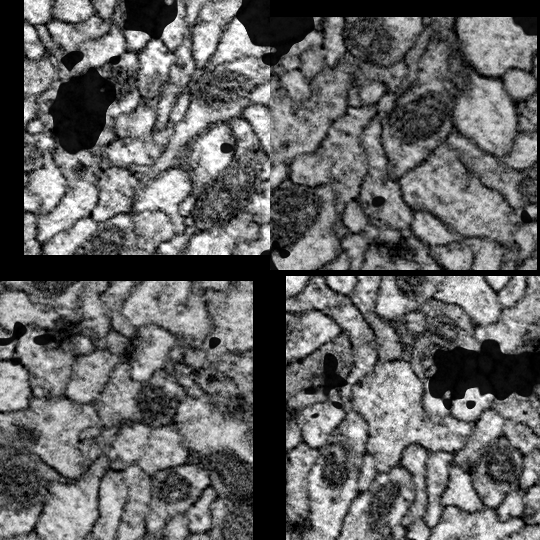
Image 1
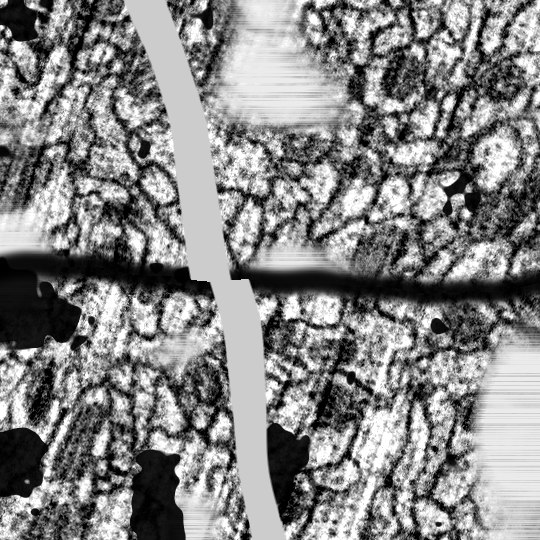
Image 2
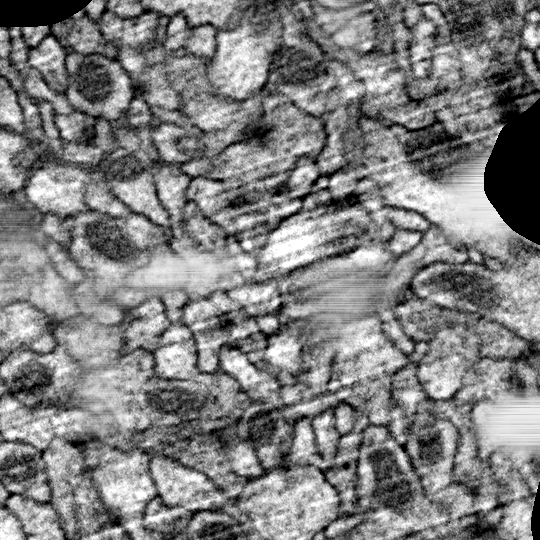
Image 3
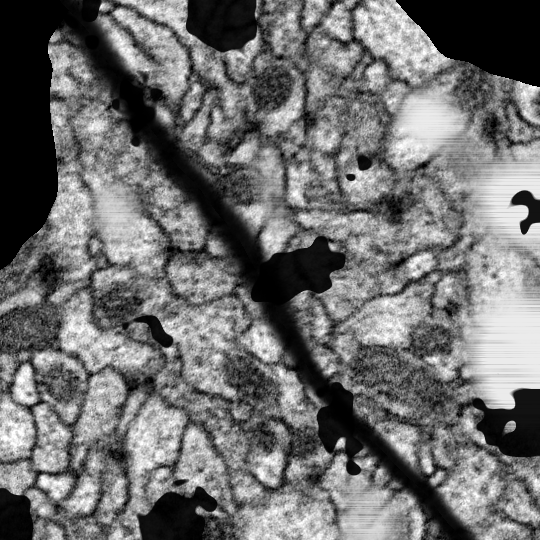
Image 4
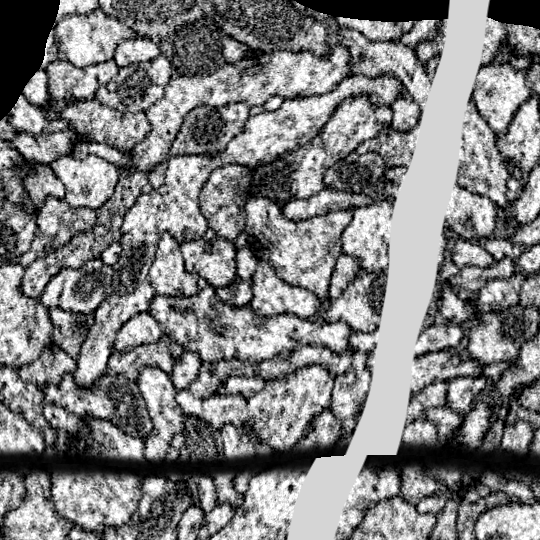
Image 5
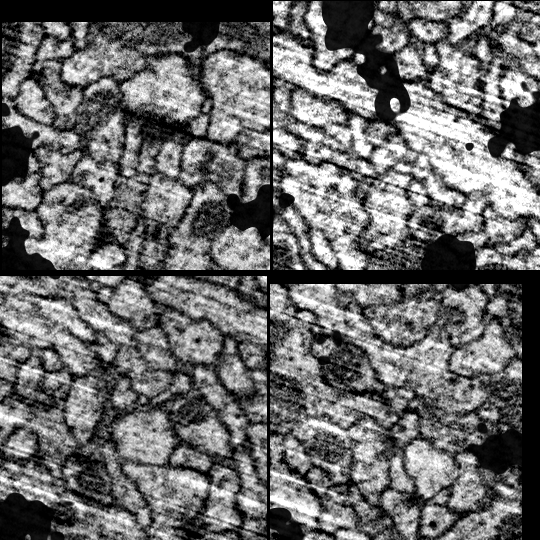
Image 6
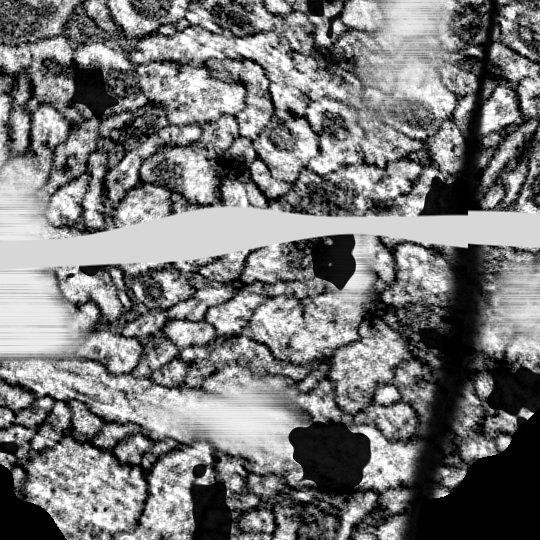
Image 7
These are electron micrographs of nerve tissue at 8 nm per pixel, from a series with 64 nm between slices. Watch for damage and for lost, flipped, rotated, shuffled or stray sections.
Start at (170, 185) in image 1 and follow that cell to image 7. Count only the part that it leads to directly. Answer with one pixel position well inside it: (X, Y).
(143, 208)

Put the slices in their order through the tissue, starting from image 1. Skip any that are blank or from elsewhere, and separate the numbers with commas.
1, 2, 3, 4, 5, 6, 7

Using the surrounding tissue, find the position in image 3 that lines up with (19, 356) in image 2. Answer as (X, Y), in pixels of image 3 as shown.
(449, 397)

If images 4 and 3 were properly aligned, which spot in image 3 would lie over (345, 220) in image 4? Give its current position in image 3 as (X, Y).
(224, 157)

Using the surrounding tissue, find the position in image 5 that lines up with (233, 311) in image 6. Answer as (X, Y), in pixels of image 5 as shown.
(505, 391)

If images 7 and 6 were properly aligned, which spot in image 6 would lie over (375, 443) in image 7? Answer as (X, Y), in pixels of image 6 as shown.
(446, 156)

